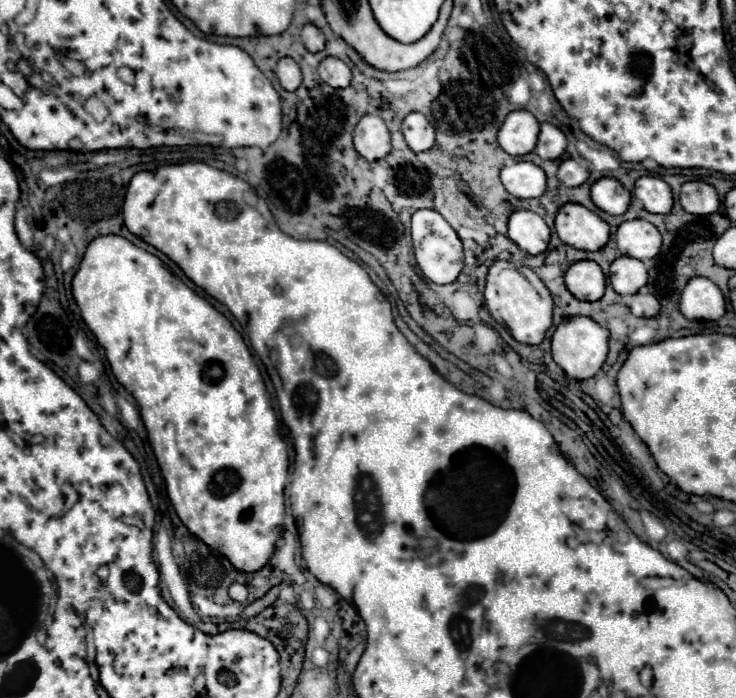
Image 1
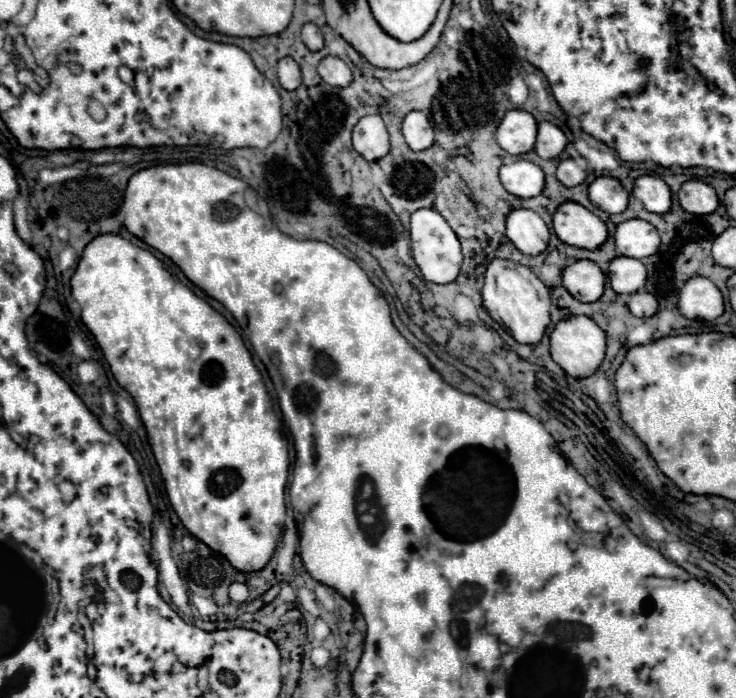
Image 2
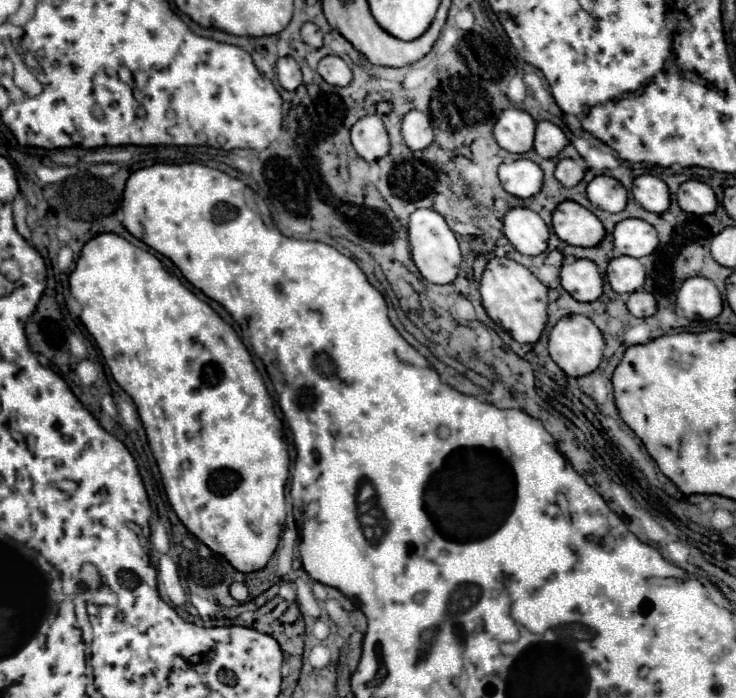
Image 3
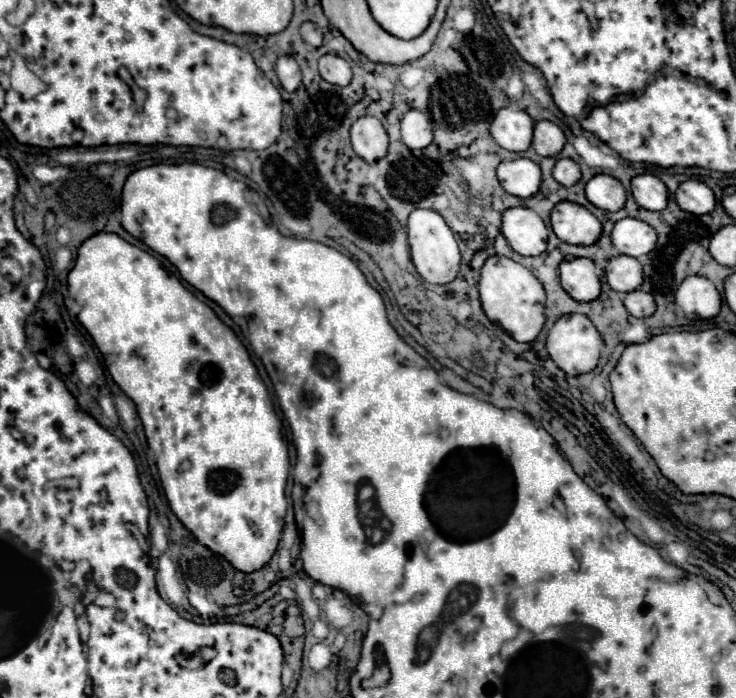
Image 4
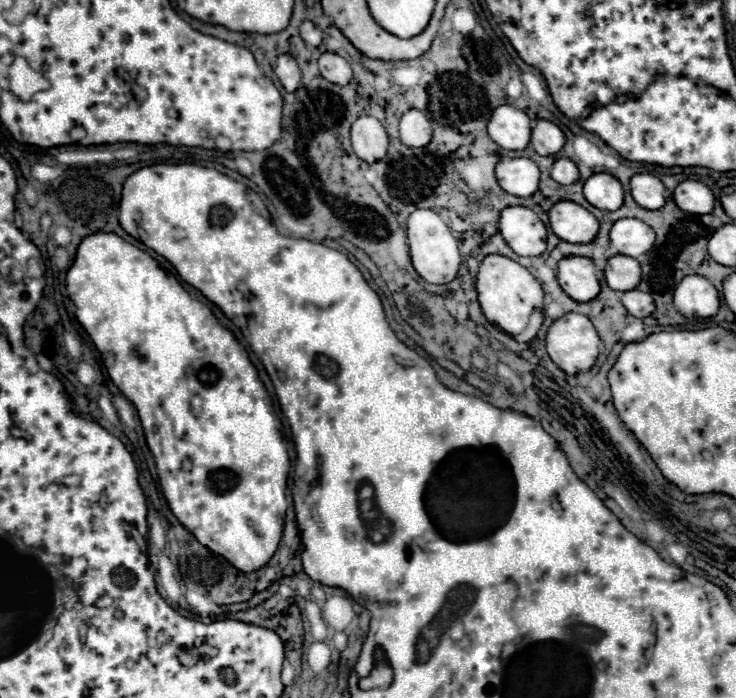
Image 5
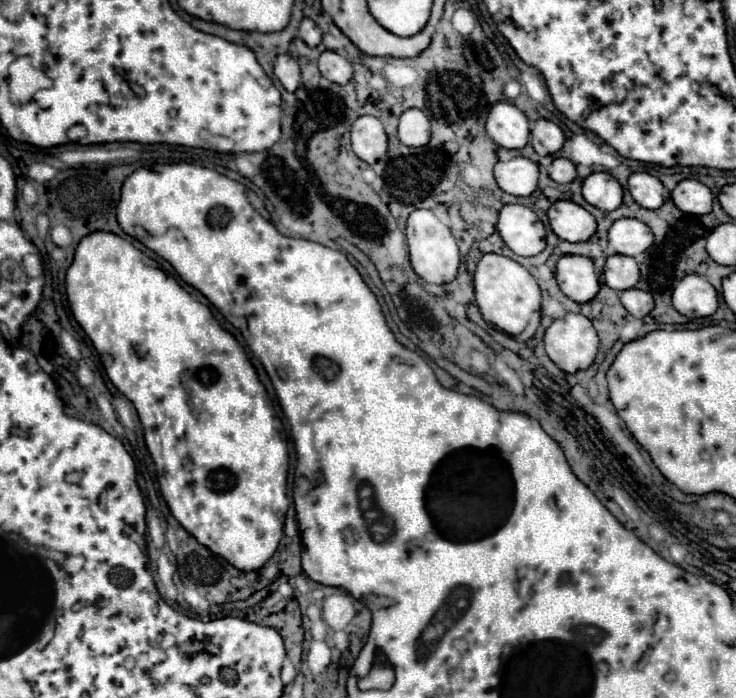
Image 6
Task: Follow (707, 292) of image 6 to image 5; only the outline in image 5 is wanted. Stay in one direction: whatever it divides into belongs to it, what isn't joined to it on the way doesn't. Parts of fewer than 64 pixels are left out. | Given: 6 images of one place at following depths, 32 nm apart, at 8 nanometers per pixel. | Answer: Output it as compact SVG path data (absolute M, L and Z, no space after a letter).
M694 274L686 276L678 284L674 292L674 306L686 318L710 318L720 308L720 296L710 280Z

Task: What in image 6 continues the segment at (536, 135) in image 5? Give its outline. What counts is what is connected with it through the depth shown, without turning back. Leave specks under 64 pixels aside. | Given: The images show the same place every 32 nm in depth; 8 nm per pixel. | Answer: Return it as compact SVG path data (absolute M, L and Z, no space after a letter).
M536 120L530 134L530 144L540 156L556 154L564 144L564 132L550 120Z

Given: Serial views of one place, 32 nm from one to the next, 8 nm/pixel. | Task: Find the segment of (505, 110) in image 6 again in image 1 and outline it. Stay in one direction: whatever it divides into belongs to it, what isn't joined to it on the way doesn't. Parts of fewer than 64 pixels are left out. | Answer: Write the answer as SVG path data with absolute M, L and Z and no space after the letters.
M528 110L510 112L498 132L498 144L510 156L524 156L536 148L540 122Z

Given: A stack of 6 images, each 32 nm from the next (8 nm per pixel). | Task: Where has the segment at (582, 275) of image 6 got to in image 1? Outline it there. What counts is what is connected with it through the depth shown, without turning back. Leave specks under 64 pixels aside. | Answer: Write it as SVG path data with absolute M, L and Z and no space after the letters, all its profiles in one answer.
M592 260L576 262L566 272L566 286L578 300L600 300L604 296L606 278L602 268Z

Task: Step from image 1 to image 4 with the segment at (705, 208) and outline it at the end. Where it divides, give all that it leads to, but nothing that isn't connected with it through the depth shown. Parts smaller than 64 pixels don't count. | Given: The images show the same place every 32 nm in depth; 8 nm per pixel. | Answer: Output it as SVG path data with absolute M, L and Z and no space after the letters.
M686 180L676 190L676 202L684 212L702 216L710 214L716 206L714 192L700 180Z

